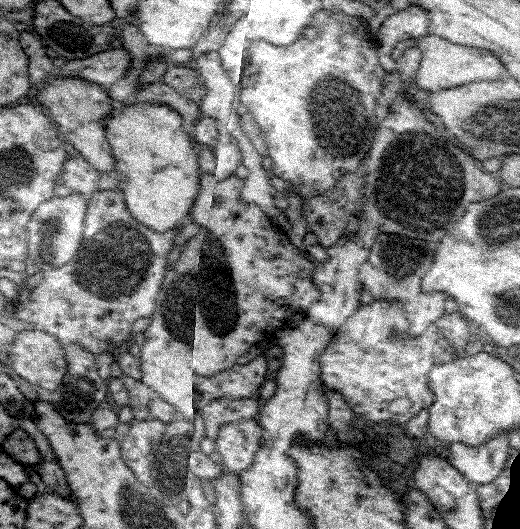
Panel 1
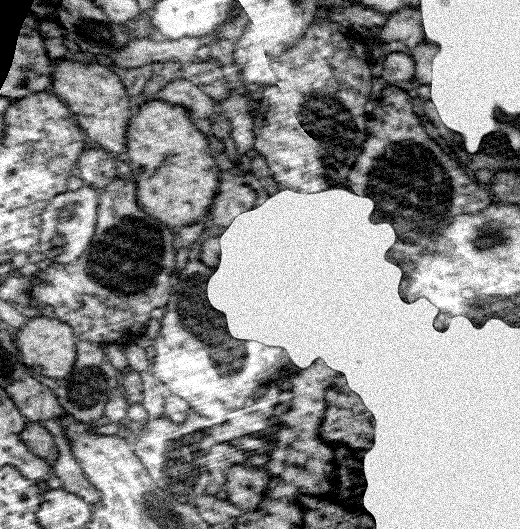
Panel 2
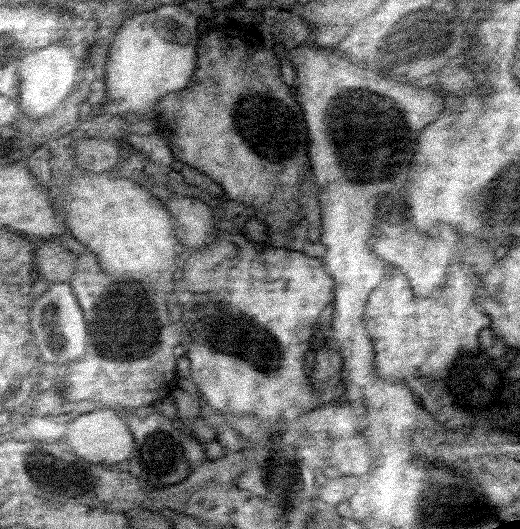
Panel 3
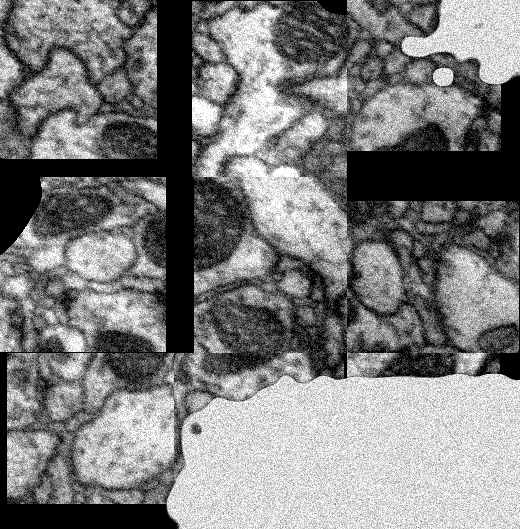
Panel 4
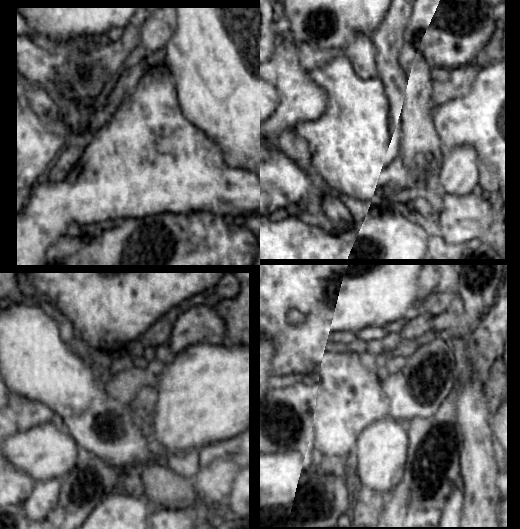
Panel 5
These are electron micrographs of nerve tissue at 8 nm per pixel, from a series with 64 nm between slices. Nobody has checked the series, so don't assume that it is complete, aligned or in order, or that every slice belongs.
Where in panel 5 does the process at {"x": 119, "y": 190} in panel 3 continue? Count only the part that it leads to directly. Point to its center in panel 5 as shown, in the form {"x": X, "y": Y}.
{"x": 212, "y": 392}

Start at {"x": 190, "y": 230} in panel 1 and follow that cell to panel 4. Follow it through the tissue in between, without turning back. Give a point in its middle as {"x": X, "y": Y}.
{"x": 172, "y": 377}

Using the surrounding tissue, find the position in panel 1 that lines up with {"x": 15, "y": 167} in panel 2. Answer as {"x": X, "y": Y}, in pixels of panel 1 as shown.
{"x": 0, "y": 178}

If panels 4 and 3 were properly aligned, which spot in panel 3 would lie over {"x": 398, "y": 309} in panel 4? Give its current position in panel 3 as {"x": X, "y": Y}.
{"x": 69, "y": 52}

